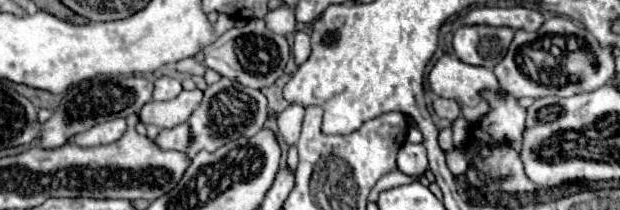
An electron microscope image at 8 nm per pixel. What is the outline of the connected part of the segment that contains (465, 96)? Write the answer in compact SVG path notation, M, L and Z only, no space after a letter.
M443 55L437 65L431 69L429 73L429 85L431 85L431 91L439 97L447 97L447 99L455 99L459 105L461 105L461 111L463 111L463 117L469 121L469 123L477 123L481 117L485 117L489 113L489 103L481 97L481 91L489 89L489 91L497 91L501 89L497 77L493 75L491 69L485 69L485 67L475 67L475 65L467 65L463 63L461 59L453 59L451 55Z

